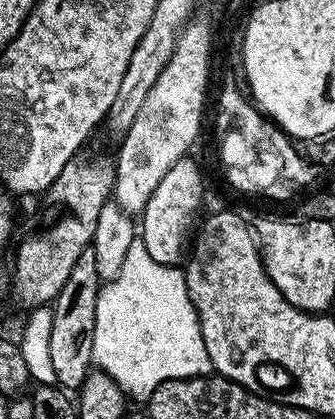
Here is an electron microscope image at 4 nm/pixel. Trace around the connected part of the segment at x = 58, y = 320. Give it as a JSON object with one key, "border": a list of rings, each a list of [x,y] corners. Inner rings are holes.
{"border":[[[91,248],[81,251],[81,259],[77,259],[65,287],[61,287],[50,306],[53,317],[49,342],[50,362],[56,371],[56,382],[64,390],[78,391],[93,371],[93,327],[97,323],[97,299],[100,288],[97,259],[93,251]]]}

